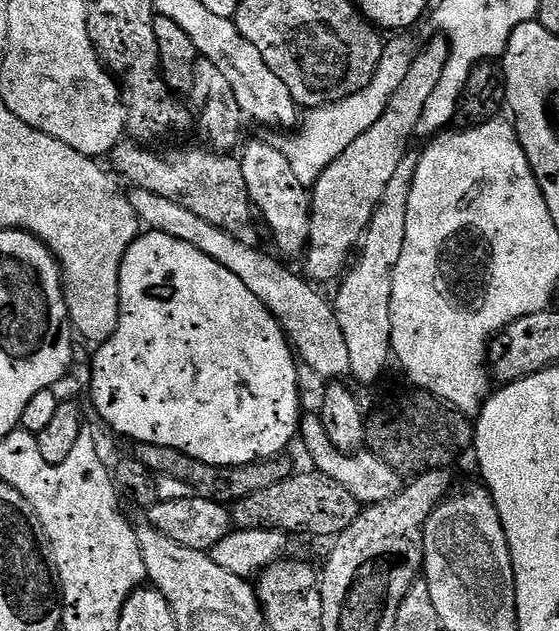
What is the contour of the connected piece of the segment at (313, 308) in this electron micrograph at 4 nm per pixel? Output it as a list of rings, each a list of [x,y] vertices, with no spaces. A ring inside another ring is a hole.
[[[131,188],[128,196],[139,222],[147,230],[172,235],[172,239],[184,239],[184,243],[196,247],[196,251],[204,251],[204,255],[208,255],[208,259],[216,259],[216,263],[220,263],[220,267],[228,267],[228,271],[232,271],[232,275],[236,275],[240,279],[240,283],[244,283],[244,287],[248,287],[248,291],[252,291],[252,295],[256,295],[256,299],[260,299],[260,303],[264,303],[264,307],[268,307],[270,314],[282,324],[282,329],[286,332],[286,339],[300,358],[301,364],[312,367],[317,374],[321,374],[327,379],[342,379],[349,374],[348,343],[344,343],[344,331],[340,331],[340,319],[336,319],[333,304],[327,298],[325,301],[314,290],[317,288],[305,276],[297,277],[288,266],[281,265],[281,263],[286,263],[279,260],[277,256],[269,257],[268,254],[261,253],[261,248],[240,243],[226,231],[220,231],[220,227],[212,227],[212,223],[208,223],[208,219],[200,219],[200,215],[188,211],[188,207],[180,207],[180,203],[172,203],[172,199],[164,199],[164,195],[152,195],[152,191]]]

